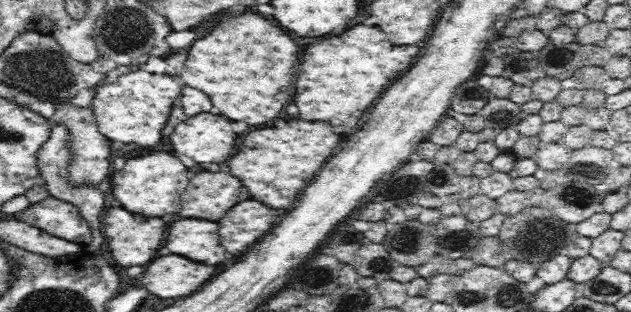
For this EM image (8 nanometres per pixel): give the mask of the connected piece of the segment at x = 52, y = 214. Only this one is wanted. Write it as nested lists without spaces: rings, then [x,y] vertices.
[[[48,195],[43,201],[29,203],[19,218],[68,242],[88,244],[92,240],[88,222],[80,214],[78,207],[52,195]]]

